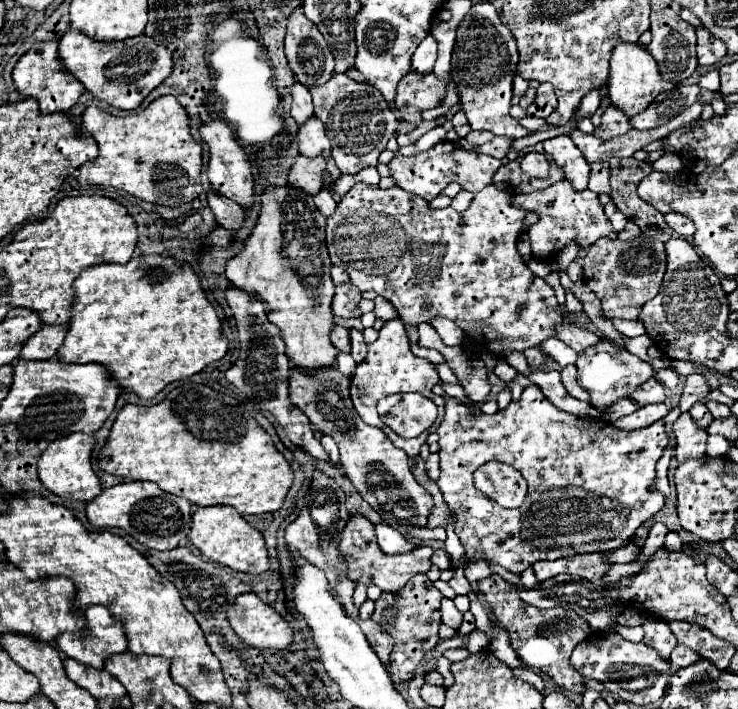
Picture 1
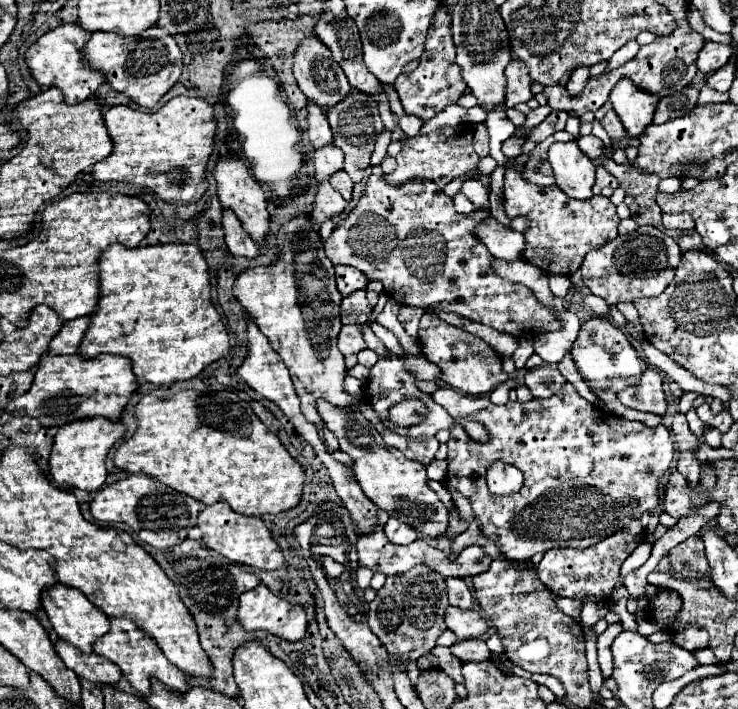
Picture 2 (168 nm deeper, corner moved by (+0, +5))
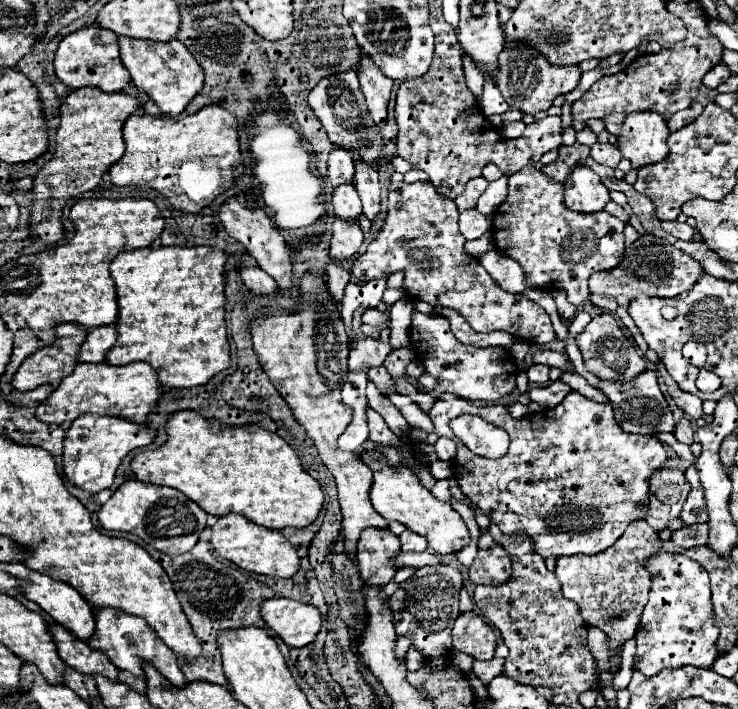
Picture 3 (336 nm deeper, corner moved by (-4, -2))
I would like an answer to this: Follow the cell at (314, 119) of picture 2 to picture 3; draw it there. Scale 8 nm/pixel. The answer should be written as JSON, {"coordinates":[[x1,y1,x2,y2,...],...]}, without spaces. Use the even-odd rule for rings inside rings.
{"coordinates":[[332,149,330,153,330,161,328,161,328,175,332,179,332,185,344,185,344,183,354,183,354,159,350,155,350,151,344,149]]}

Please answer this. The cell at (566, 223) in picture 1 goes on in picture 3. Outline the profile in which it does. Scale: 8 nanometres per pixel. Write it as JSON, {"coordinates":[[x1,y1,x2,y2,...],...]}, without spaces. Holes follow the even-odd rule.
{"coordinates":[[524,167,508,175,506,201,492,217,496,249,520,263,528,287,562,289,574,307,590,297,588,279,598,271,610,271,624,259,624,223,606,211,572,213,564,205,564,183,546,177,536,167]]}

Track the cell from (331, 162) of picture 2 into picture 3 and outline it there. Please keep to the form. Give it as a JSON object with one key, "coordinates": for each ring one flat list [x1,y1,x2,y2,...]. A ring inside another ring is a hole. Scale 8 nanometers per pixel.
{"coordinates":[[340,185,340,187,336,187,334,193,332,193,332,205,334,205,336,217,340,217,344,221,360,223,362,203,360,203,360,197,358,197,354,185]]}

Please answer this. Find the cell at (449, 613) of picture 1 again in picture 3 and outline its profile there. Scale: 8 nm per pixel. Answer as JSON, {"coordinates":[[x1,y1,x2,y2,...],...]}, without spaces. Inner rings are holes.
{"coordinates":[[474,611,462,613,454,621,452,629,452,647,456,651,462,651,466,655,472,655,474,659,492,659,496,651,496,635,492,627]]}

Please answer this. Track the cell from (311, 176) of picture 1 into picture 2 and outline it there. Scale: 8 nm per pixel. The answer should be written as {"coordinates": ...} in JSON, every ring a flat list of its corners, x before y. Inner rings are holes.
{"coordinates":[[322,180,316,184,314,204,312,204,312,220,316,226,320,226,326,218,336,218,346,208,346,200,330,186,328,180]]}

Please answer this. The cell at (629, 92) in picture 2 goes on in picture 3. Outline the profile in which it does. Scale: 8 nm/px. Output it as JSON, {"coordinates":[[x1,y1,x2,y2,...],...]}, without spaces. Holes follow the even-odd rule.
{"coordinates":[[630,113,618,135,618,149,634,169,660,163,668,157,666,145,670,131,658,113]]}

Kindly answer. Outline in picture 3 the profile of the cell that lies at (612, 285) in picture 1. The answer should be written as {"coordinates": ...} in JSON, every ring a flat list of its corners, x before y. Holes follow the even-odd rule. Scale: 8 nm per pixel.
{"coordinates":[[642,235,634,245,626,247,624,261,620,267,610,273,594,273,590,277,590,293,594,295,626,295,628,299,638,295,656,295,656,297,676,297,684,291,690,291,694,283,704,275,704,267,692,259,688,253,676,249,666,239,654,235]]}

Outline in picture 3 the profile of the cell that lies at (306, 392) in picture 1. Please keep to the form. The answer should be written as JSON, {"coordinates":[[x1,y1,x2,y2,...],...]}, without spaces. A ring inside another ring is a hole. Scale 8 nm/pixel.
{"coordinates":[[364,451,362,453,362,461,368,467,372,467,374,485,372,485,370,497,372,497,374,509,384,519,388,519,388,521,400,521,410,531,426,537,428,545,434,549,434,553,442,553,442,555,446,555,446,553,458,553,460,549,464,549,470,543,468,527,464,525,464,521,460,519,460,515,450,507,450,503,438,501,436,497,432,497,432,493,426,487,420,485,418,477,412,475,410,469,406,469,406,467,390,469,388,461,384,461,384,457,380,457,380,453,376,453,376,451]]}

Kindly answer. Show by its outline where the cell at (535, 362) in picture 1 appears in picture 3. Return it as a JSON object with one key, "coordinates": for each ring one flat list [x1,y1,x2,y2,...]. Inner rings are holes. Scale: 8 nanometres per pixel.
{"coordinates":[[532,365,528,369,528,377,532,383,546,383,548,381,548,367,546,365]]}

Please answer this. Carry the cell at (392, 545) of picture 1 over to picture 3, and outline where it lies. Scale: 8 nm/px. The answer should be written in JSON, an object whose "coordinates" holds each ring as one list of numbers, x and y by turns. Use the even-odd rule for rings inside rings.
{"coordinates":[[406,529,402,535,400,535,400,541,402,541,402,551,426,551,428,549,428,543,422,535,416,535,412,533,410,529]]}

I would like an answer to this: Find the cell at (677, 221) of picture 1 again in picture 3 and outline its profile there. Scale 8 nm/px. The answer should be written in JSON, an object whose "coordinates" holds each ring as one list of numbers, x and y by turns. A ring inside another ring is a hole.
{"coordinates":[[674,219,674,221,662,221,662,229,666,233,674,235,676,239,682,239,682,241,690,241,692,235,694,235,694,229,688,223,678,221,678,219]]}

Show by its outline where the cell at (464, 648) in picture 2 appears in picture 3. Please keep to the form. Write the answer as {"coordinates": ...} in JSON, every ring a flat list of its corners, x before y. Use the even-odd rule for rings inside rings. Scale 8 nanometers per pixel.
{"coordinates":[[492,659,492,661,474,661,474,675,484,683,488,685,496,675,502,673,502,667,504,667,504,659]]}

